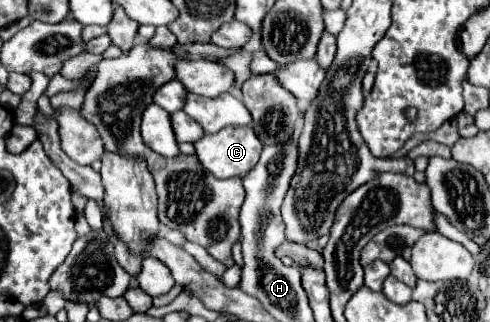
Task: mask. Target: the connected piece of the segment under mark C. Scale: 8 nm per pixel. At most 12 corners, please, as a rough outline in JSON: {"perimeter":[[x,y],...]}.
{"perimeter":[[224,127],[194,147],[218,179],[246,175],[262,153],[252,127]]}

